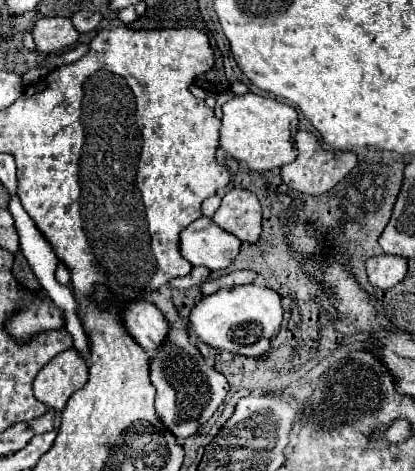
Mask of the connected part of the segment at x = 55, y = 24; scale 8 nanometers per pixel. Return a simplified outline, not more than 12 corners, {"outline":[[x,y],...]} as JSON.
{"outline":[[42,18],[32,30],[40,52],[76,44],[70,18]]}

